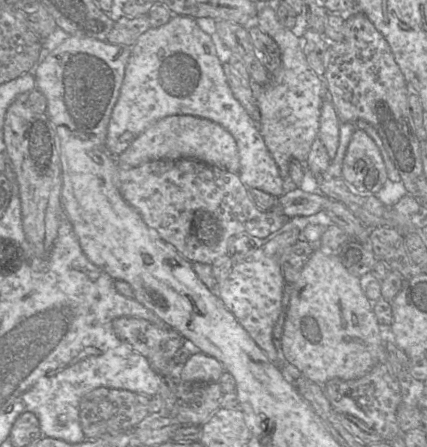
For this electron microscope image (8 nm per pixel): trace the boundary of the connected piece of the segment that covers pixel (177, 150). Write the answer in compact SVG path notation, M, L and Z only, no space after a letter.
M190 115L165 117L147 128L116 157L119 167L136 167L152 160L192 159L238 175L239 154L233 136L219 124Z

